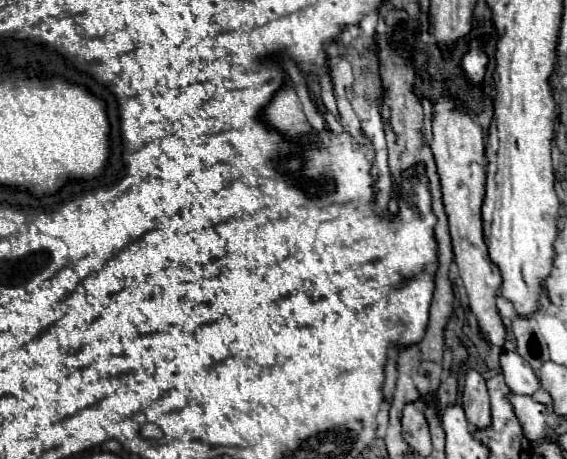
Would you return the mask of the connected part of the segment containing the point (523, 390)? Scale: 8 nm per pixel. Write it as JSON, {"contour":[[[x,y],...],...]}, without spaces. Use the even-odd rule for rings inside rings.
{"contour":[[[505,349],[499,357],[499,363],[501,363],[501,373],[503,373],[505,383],[507,383],[511,393],[533,395],[541,387],[535,371],[531,369],[531,365],[519,353],[515,353],[511,349]]]}

